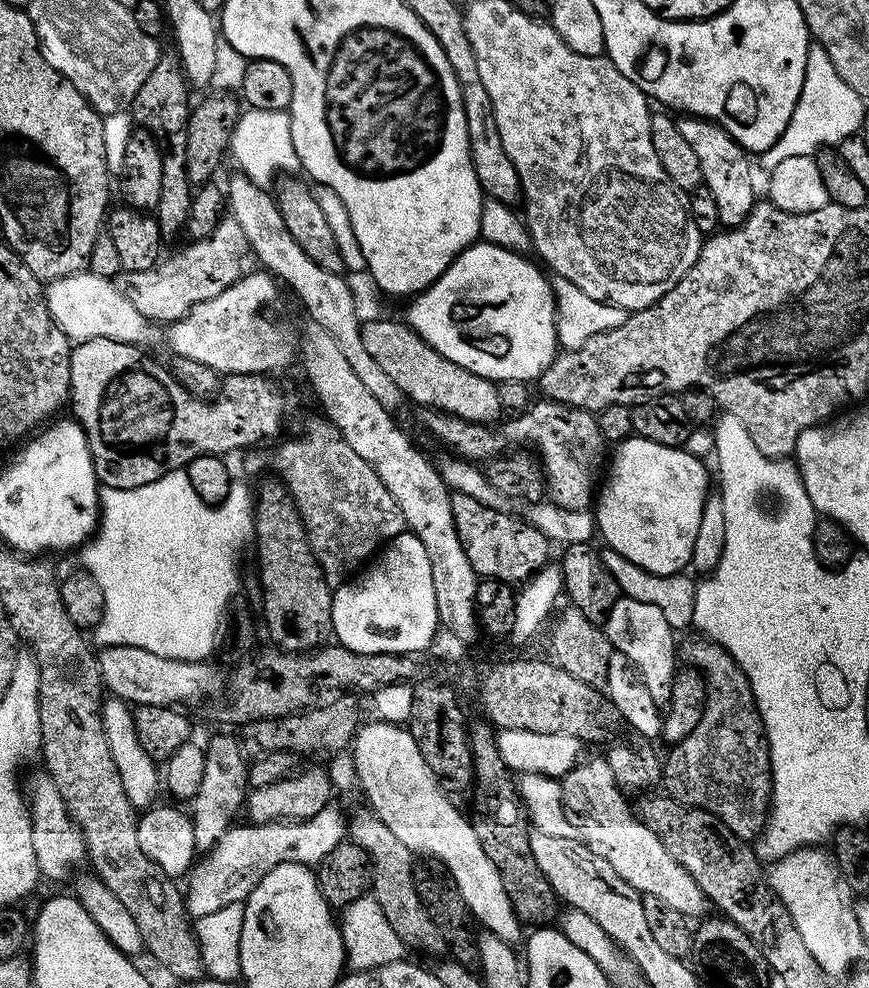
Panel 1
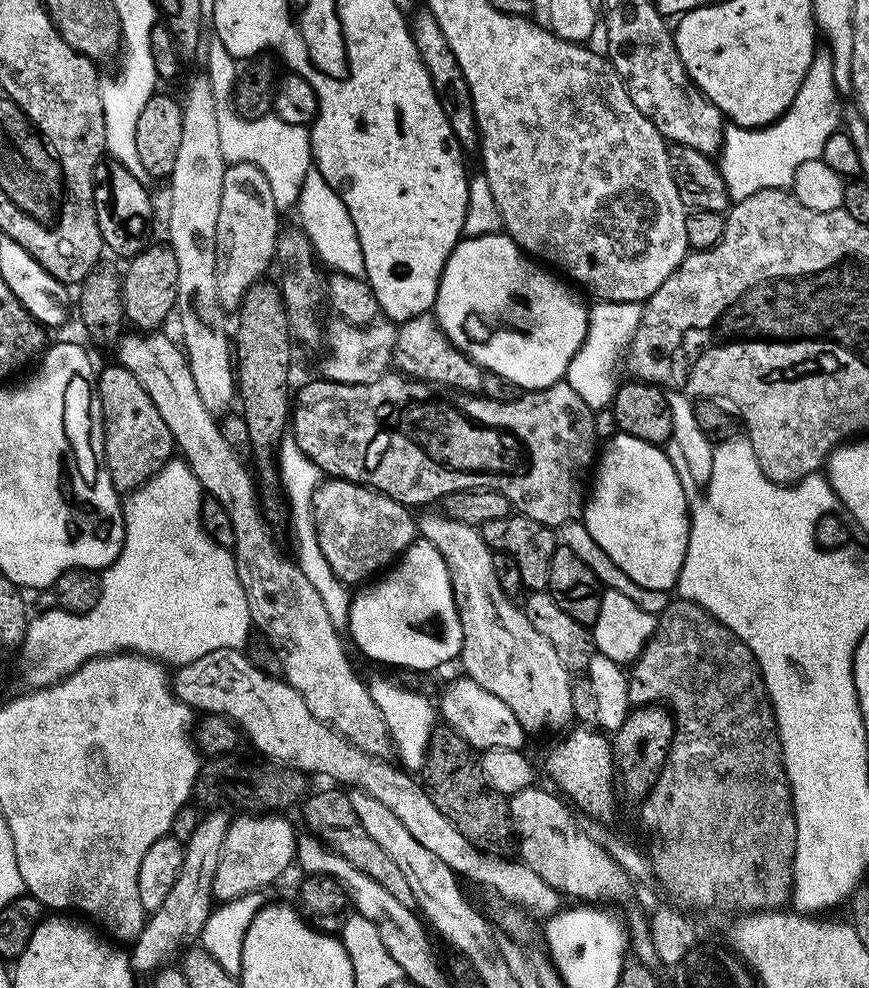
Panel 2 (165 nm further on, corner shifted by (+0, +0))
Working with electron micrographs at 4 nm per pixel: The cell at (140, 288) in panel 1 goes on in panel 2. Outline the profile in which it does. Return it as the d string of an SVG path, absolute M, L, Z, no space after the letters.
M228 164L222 178L222 203L218 206L216 231L216 282L221 309L239 309L250 286L265 275L276 260L276 243L282 227L282 212L274 204L266 174L254 164Z

